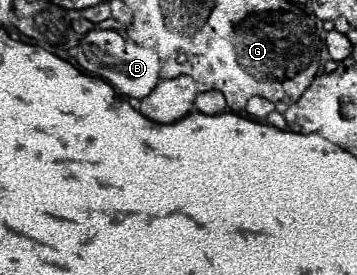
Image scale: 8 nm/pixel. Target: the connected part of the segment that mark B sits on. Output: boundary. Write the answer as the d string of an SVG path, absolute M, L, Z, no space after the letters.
M92 30L84 36L84 42L78 46L78 64L84 72L100 76L118 88L124 96L142 100L146 98L156 84L160 82L160 56L152 48L130 42L124 34L116 30Z

